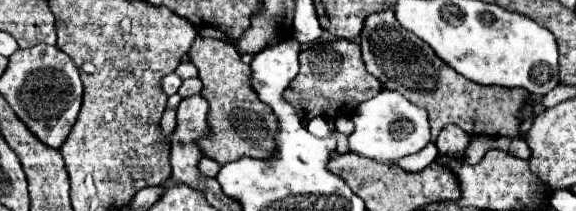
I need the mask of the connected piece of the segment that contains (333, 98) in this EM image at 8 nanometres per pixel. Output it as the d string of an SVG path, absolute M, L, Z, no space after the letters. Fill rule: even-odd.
M351 40L319 42L299 54L299 64L301 64L301 70L283 92L283 98L289 104L293 104L303 124L307 124L317 116L325 120L349 116L351 112L355 112L355 106L377 96L381 90L381 82L365 70L359 44Z

